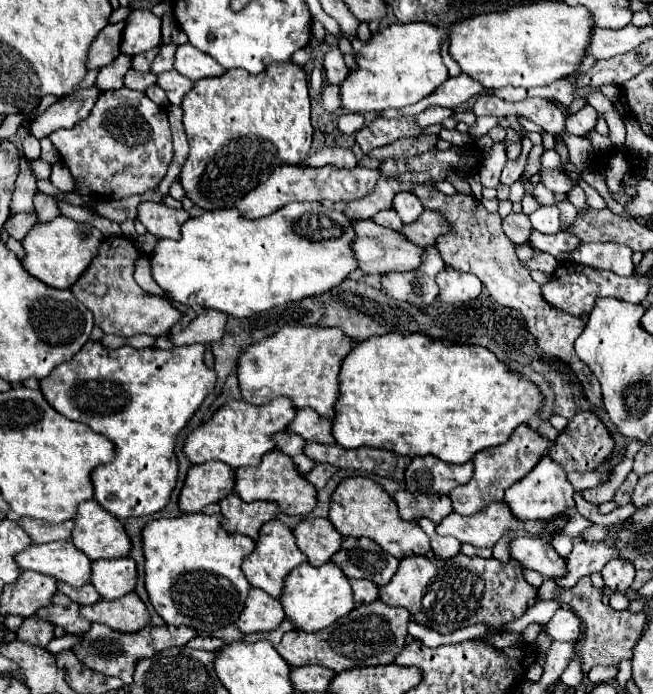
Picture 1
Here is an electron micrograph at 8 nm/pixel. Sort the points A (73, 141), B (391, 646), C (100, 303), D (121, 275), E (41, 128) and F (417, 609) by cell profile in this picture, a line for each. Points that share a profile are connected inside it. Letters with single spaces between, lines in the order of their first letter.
A
B
C D
E
F

